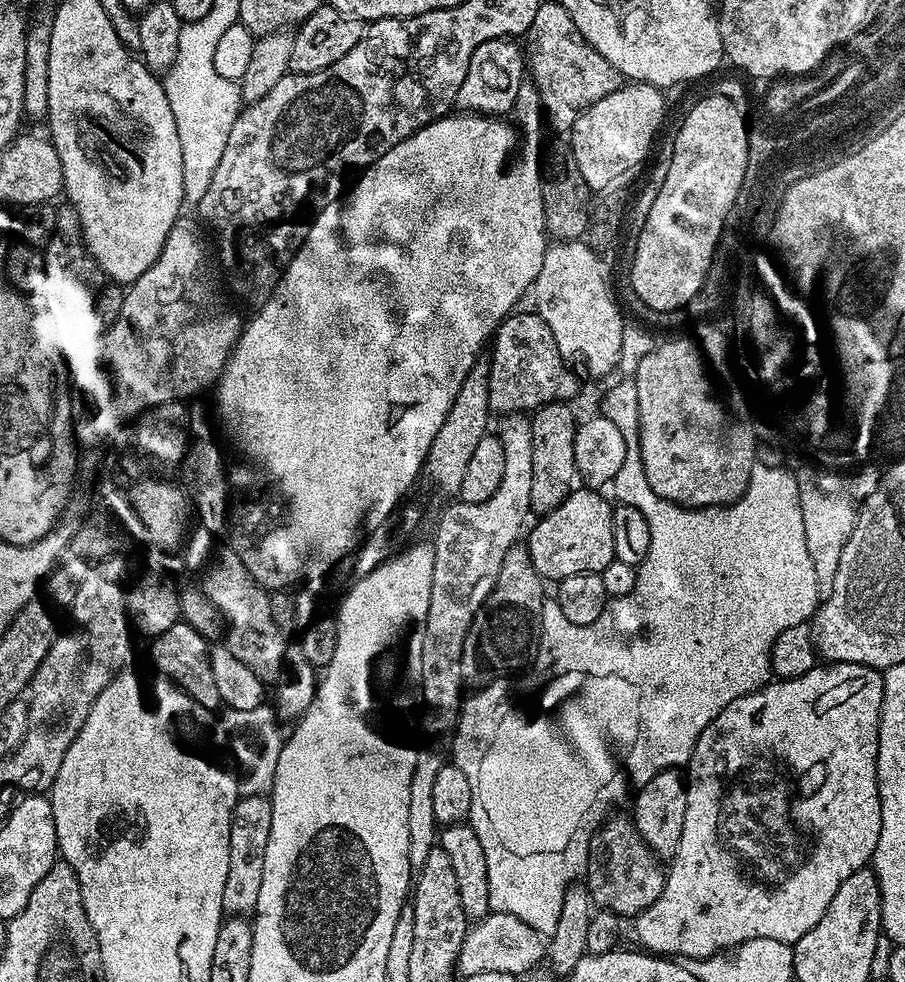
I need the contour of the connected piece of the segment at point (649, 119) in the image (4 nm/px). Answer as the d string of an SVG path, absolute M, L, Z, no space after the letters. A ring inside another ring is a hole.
M624 82L606 94L606 98L594 102L594 106L587 108L578 122L574 122L570 133L570 149L582 177L592 190L611 185L608 178L614 178L612 166L616 166L618 152L620 162L624 160L622 152L636 152L636 158L643 158L644 161L649 159L652 139L664 120L664 96L665 93L653 84Z

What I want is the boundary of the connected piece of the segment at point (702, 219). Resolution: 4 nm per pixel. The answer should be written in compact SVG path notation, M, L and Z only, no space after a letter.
M719 94L704 96L685 114L676 132L672 156L667 157L666 182L662 182L662 190L658 190L658 198L654 198L650 214L646 214L646 222L638 229L637 236L640 237L632 252L632 288L637 298L656 312L672 312L675 308L684 310L707 278L712 258L718 251L726 216L746 177L750 124L744 121L740 110L741 105L728 97Z

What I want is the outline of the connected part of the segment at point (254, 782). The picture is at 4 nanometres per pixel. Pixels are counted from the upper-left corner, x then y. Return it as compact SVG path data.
M259 704L254 710L224 708L224 728L232 735L232 756L238 769L238 792L240 796L268 796L274 786L274 770L278 770L278 754L286 732L276 718L275 707Z

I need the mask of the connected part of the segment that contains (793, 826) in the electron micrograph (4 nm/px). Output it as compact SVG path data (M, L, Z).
M825 663L811 668L793 680L777 679L769 682L757 692L734 698L714 722L702 730L694 746L694 754L686 765L686 822L682 822L682 838L678 850L670 858L672 865L667 865L664 877L664 889L654 902L639 916L635 917L636 940L641 949L665 958L683 958L684 960L701 960L714 956L718 952L737 948L742 942L754 938L772 938L774 942L795 944L806 930L818 926L818 918L826 914L826 906L838 886L850 878L859 868L869 867L874 850L878 846L878 834L882 830L882 810L878 794L876 777L876 759L880 749L880 714L884 701L884 678L877 669L861 664Z

